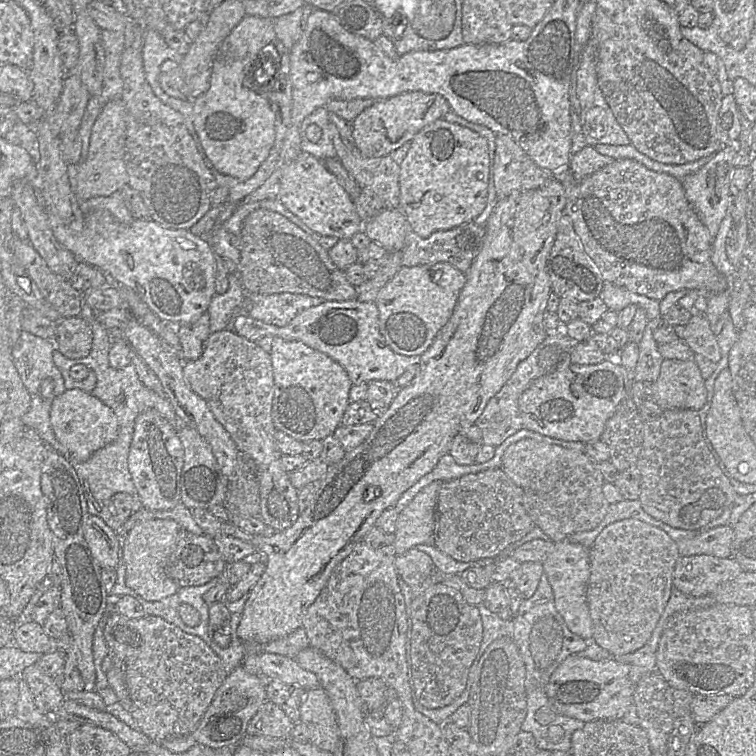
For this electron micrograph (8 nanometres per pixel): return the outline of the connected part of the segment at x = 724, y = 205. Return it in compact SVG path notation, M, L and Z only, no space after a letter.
M724 144L697 172L687 175L680 181L688 202L709 232L711 245L729 208L729 185L734 170L732 161L737 150L736 144Z

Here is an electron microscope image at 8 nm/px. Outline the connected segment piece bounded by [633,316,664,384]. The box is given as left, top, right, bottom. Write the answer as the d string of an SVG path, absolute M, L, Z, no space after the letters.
M662 316L650 320L646 325L643 337L639 342L639 357L636 369L633 372L633 381L652 384L660 373L660 367L664 360L658 350L658 343L653 333L663 324Z

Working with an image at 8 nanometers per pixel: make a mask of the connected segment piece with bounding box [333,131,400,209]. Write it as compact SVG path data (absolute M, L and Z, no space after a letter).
M339 132L333 136L337 158L361 189L370 189L385 203L386 209L399 208L400 165L390 156L368 158L355 145L347 145Z

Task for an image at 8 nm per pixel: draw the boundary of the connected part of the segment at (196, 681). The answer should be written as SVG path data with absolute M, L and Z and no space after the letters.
M113 607L107 618L104 637L109 649L108 657L123 671L131 700L130 714L139 730L158 744L192 734L228 675L212 648L200 637L182 631L159 616L131 619L113 612Z

